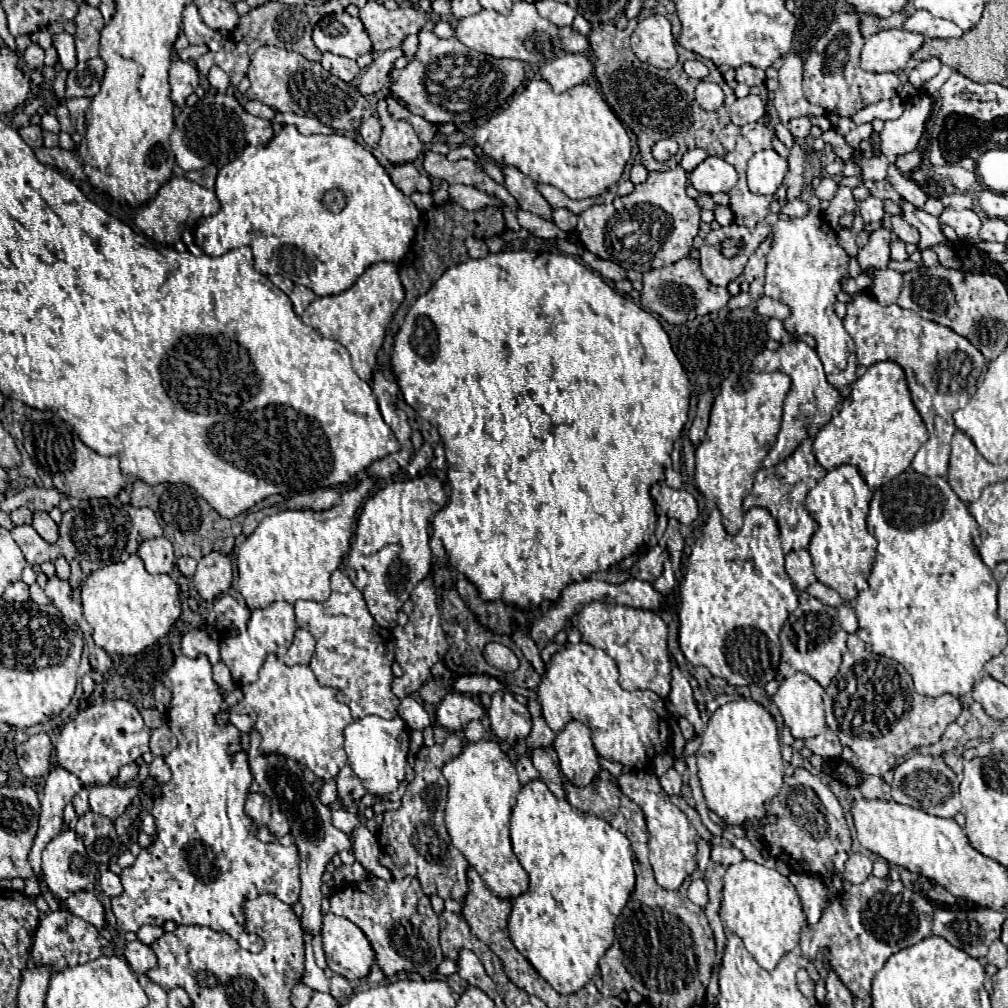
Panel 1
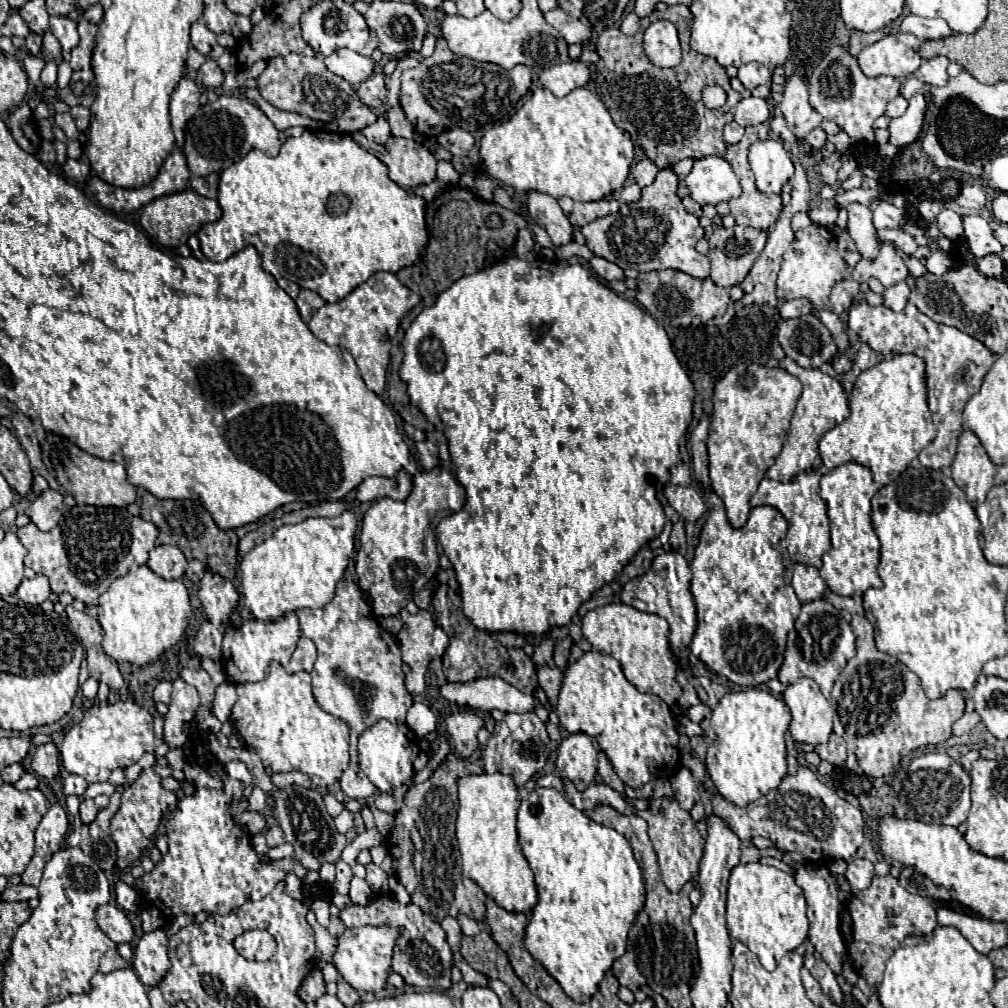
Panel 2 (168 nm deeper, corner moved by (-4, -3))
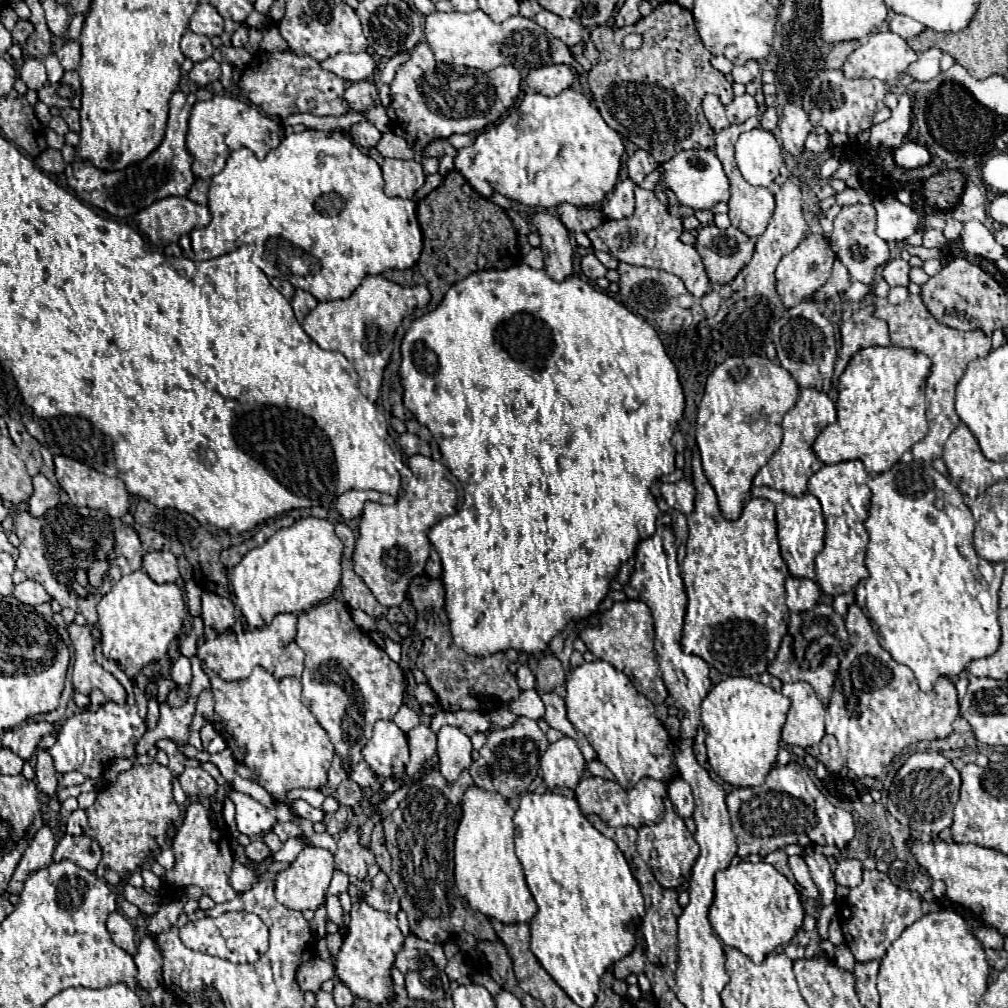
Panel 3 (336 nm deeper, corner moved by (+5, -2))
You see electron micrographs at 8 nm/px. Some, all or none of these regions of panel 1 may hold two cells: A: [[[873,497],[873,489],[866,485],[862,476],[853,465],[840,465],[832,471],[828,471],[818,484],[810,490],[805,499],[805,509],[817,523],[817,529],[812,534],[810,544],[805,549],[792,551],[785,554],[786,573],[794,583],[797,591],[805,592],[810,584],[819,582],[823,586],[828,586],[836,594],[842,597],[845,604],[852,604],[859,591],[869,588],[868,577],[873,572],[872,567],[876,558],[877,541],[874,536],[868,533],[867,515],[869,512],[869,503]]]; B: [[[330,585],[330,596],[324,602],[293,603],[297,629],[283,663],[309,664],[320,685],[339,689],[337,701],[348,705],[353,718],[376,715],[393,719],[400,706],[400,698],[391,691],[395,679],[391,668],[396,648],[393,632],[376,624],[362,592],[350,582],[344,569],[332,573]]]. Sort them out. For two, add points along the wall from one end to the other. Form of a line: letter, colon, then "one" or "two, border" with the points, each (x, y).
A: two, border (807, 547), (812, 564), (817, 581)
B: two, border (297, 628), (305, 628), (315, 641), (314, 651), (309, 663)

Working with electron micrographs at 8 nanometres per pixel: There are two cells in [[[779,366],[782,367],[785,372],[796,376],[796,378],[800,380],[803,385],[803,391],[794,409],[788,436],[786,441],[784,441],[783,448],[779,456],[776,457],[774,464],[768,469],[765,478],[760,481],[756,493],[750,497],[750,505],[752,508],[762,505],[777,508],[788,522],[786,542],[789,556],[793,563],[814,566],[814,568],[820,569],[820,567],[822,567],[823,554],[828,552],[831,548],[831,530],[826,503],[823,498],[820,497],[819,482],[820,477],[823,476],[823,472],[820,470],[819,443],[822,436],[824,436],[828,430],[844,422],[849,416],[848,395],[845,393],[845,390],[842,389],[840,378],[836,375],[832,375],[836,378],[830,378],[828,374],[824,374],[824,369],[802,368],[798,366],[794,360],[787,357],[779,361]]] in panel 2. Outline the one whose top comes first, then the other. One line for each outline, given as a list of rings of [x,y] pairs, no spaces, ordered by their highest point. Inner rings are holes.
[[[787,357],[779,361],[779,366],[785,372],[796,376],[803,385],[803,391],[792,415],[786,441],[784,441],[779,456],[776,457],[774,464],[770,466],[765,475],[765,477],[771,478],[773,481],[787,483],[793,482],[801,472],[820,468],[820,439],[828,430],[844,422],[850,414],[850,409],[847,400],[848,395],[842,389],[838,376],[832,375],[836,378],[830,378],[828,374],[824,374],[824,369],[802,368],[794,360]]]
[[[817,468],[798,474],[793,482],[777,482],[765,477],[760,481],[756,493],[750,497],[751,507],[768,505],[777,508],[788,522],[786,542],[793,563],[822,567],[822,556],[831,548],[830,519],[827,507],[820,497],[820,477],[822,470]]]

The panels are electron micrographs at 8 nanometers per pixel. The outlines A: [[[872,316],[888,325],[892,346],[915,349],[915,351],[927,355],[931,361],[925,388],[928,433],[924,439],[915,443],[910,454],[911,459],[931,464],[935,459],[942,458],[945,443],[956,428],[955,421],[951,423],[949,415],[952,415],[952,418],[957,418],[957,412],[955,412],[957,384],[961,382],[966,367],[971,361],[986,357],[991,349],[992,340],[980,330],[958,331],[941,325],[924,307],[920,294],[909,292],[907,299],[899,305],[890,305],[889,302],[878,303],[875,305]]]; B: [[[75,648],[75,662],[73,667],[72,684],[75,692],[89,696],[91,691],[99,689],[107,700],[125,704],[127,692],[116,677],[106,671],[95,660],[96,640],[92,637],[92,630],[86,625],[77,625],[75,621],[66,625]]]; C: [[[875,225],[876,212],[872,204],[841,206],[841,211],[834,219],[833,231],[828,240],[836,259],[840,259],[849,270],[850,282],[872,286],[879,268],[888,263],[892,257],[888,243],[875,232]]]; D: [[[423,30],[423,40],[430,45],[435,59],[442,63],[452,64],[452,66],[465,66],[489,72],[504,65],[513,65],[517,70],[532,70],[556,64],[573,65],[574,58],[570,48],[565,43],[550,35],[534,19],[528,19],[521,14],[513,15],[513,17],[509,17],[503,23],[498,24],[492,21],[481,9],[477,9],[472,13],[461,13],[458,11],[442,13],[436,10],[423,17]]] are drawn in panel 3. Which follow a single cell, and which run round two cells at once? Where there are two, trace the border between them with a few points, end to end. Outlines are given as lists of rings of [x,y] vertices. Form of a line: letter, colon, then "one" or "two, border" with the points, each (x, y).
A: one
B: one
C: one
D: one

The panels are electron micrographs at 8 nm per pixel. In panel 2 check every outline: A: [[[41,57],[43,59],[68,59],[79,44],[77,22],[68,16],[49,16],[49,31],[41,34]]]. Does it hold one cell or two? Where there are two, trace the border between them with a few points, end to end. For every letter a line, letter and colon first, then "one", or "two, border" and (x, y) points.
A: two, border (49, 31), (60, 44), (62, 57)

